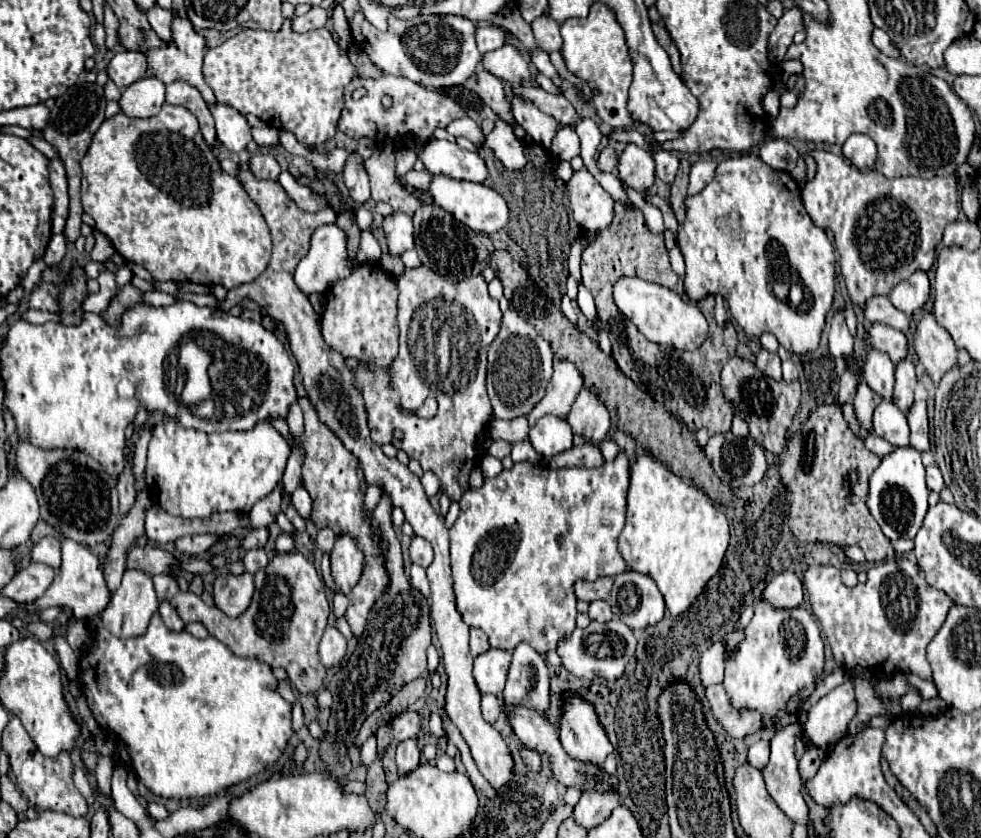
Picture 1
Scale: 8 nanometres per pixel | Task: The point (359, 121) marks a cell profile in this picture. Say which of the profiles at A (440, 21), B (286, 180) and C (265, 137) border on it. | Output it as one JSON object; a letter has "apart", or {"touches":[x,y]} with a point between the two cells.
{"A":{"touches":[412,81]},"B":"apart","C":"apart"}

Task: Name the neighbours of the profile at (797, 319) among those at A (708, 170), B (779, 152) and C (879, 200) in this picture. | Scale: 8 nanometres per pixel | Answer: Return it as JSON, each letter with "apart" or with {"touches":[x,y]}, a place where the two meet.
{"A":{"touches":[708,183]},"B":{"touches":[770,165]},"C":{"touches":[808,212]}}

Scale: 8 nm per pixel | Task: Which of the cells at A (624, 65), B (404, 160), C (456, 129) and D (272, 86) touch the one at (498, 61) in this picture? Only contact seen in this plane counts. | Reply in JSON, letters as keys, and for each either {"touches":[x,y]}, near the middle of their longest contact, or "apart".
{"A":"apart","B":"apart","C":"apart","D":"apart"}

